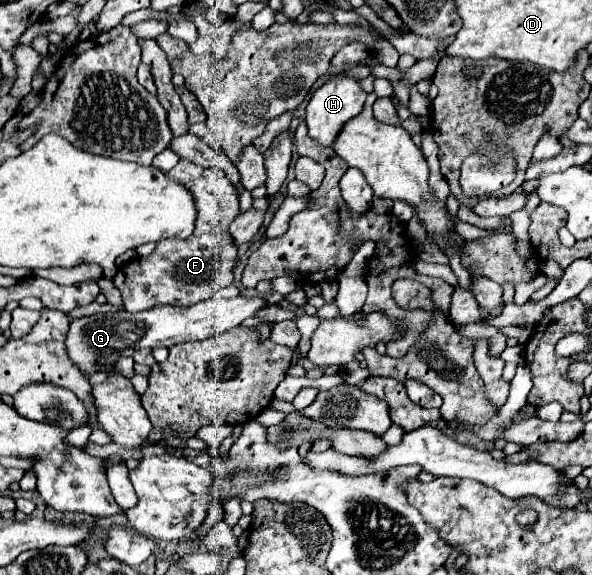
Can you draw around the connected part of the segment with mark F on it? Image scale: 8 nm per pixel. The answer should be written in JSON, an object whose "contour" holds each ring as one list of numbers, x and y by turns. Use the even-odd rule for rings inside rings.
{"contour":[[180,160,166,176,174,182,184,182,196,202,196,230,190,238,166,238,156,244,154,252,146,258,138,258,134,268,126,268,124,280,118,288,126,292,126,302,136,302,132,312,154,306,192,306,216,294,212,280,220,278,220,288,232,284,232,270,238,260,238,246,234,244,228,226,238,216,238,188,226,178,222,170,202,168,188,160]]}

